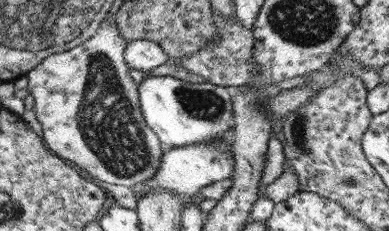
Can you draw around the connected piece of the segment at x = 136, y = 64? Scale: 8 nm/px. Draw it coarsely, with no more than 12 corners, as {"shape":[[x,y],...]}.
{"shape":[[146,39],[127,43],[124,60],[143,73],[169,62],[160,45]]}

